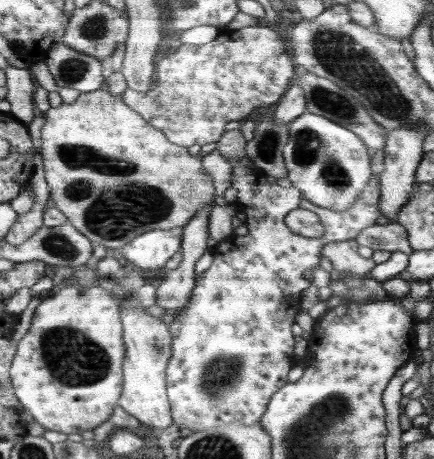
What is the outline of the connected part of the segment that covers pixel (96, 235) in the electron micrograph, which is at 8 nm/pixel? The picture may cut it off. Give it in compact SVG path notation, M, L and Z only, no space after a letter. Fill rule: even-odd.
M107 85L95 91L80 93L76 101L71 104L61 103L58 107L50 107L44 113L45 122L42 126L42 152L43 170L49 188L49 199L51 206L60 210L70 223L75 225L80 232L91 239L96 246L104 248L122 248L131 243L136 236L143 235L151 230L168 230L169 228L182 227L196 215L204 206L212 206L214 202L214 182L212 176L204 171L201 166L201 157L190 156L186 147L172 144L166 139L164 133L155 128L149 121L144 120L139 112L132 109L124 100L122 95L116 95L108 91Z

